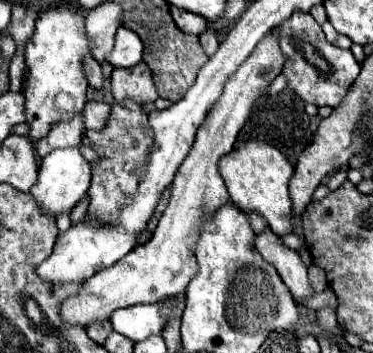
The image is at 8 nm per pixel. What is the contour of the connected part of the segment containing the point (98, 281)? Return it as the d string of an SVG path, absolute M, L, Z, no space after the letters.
M271 31L257 43L255 51L247 57L247 61L227 79L223 95L211 107L203 125L197 129L191 151L187 153L173 179L171 197L159 217L153 237L147 243L135 247L115 265L101 269L97 275L89 277L81 291L61 305L61 317L67 323L87 327L93 321L109 319L111 313L119 307L157 303L187 289L189 281L199 271L197 259L193 255L193 243L197 243L201 219L205 219L205 211L215 211L217 207L229 201L227 187L223 183L223 177L219 175L219 159L233 149L235 139L243 129L245 121L249 119L255 103L267 95L267 89L273 79L281 75L285 59L287 57L279 47L277 35Z

